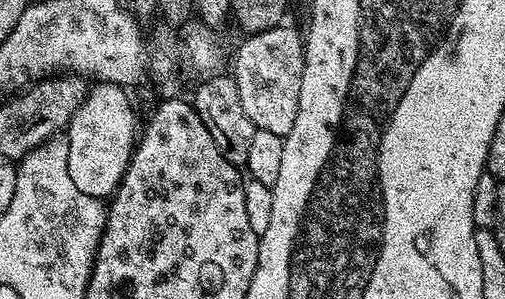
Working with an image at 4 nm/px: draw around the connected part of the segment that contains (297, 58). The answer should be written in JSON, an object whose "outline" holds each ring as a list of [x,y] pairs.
{"outline":[[[281,23],[275,29],[267,29],[261,33],[245,36],[240,50],[236,53],[236,86],[238,95],[242,95],[242,107],[246,115],[256,125],[256,128],[271,131],[274,135],[285,137],[294,127],[294,115],[298,115],[298,95],[302,91],[302,75],[304,74],[304,42],[305,40],[292,29],[287,29],[287,24]]]}

